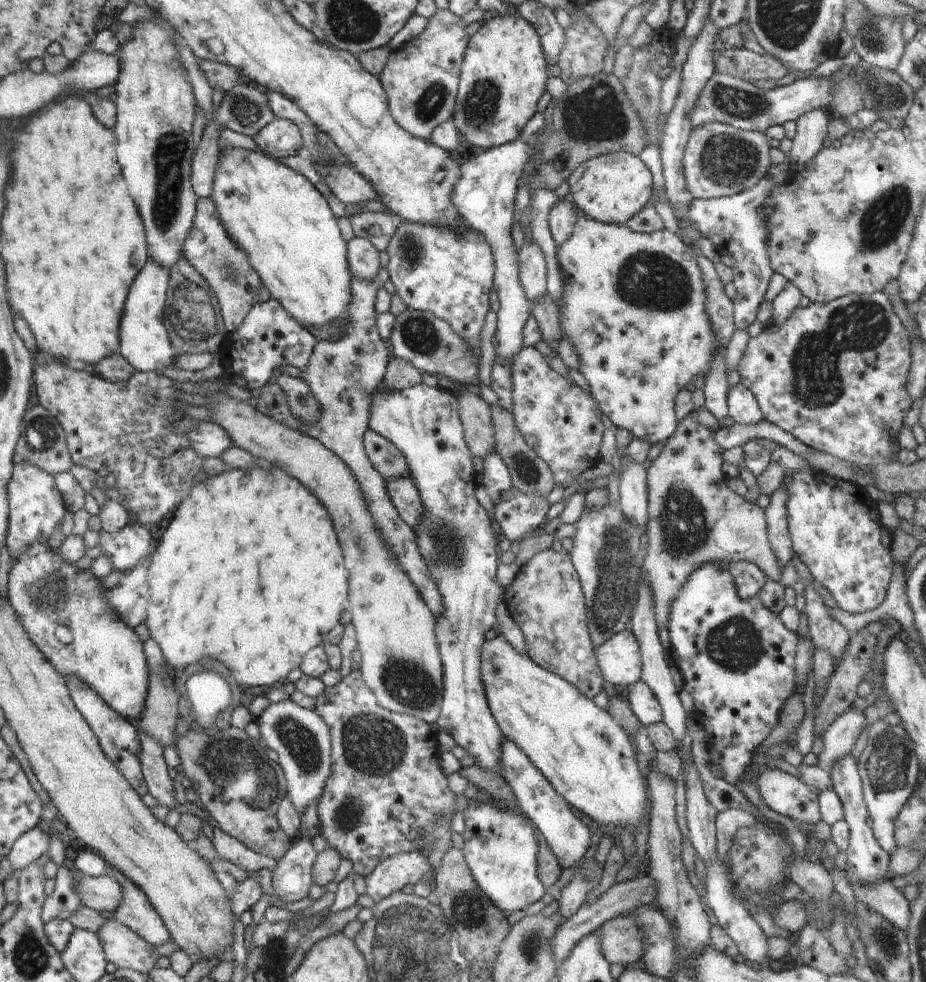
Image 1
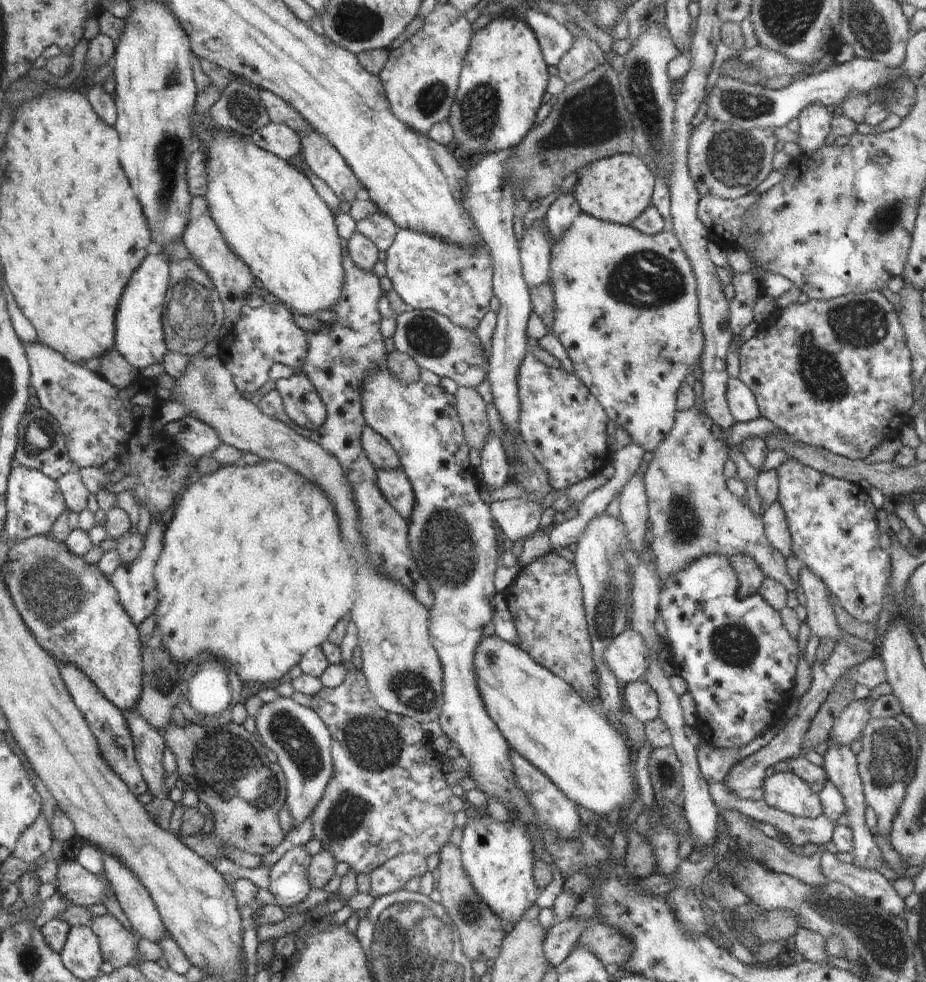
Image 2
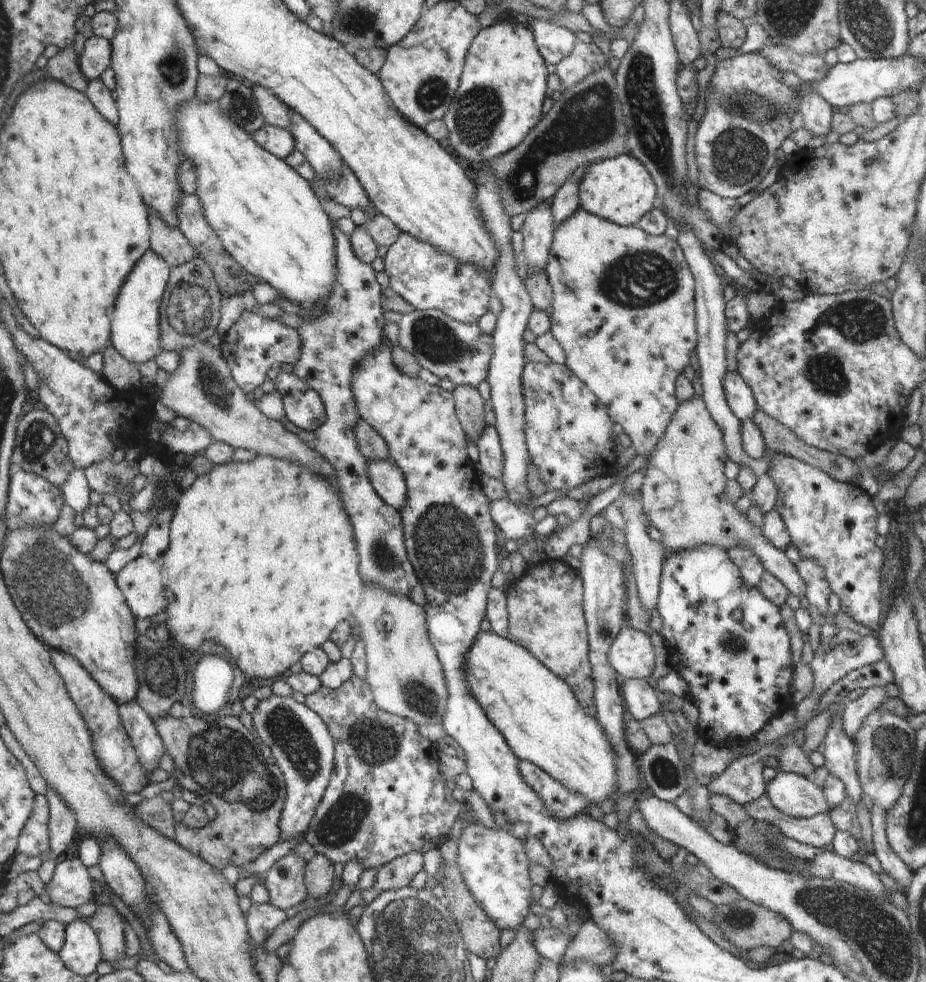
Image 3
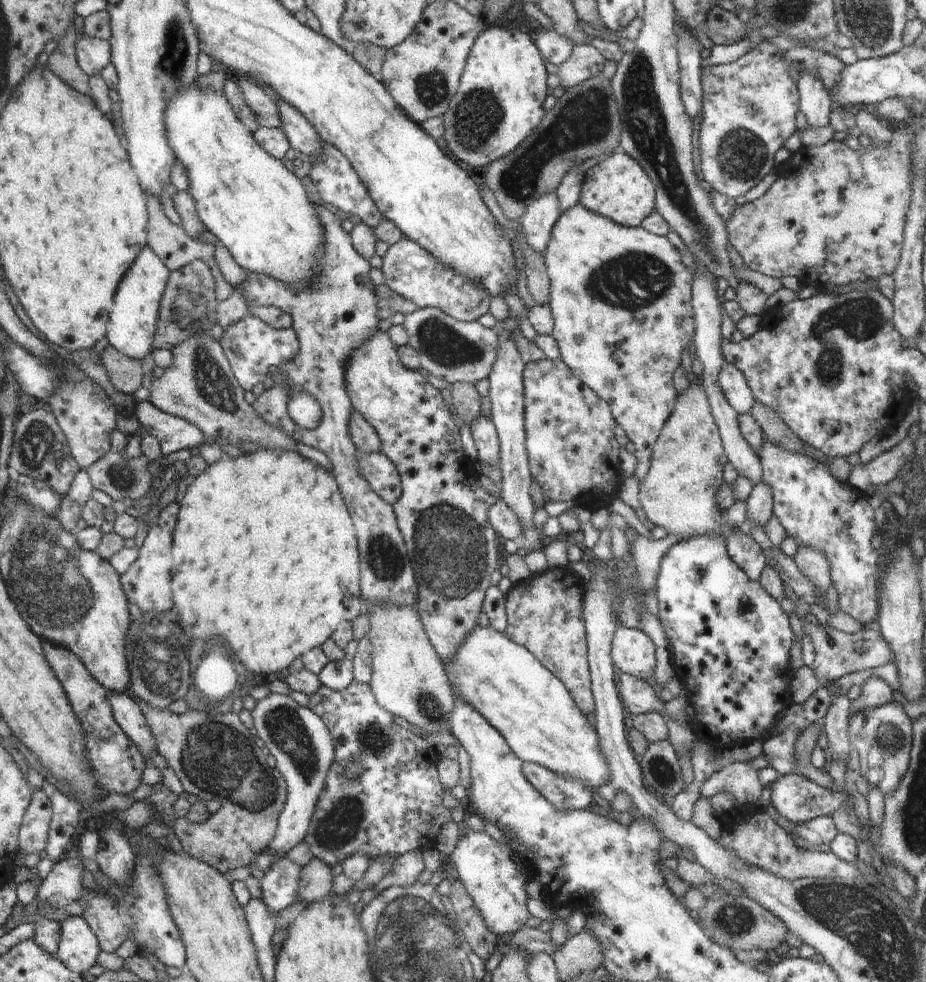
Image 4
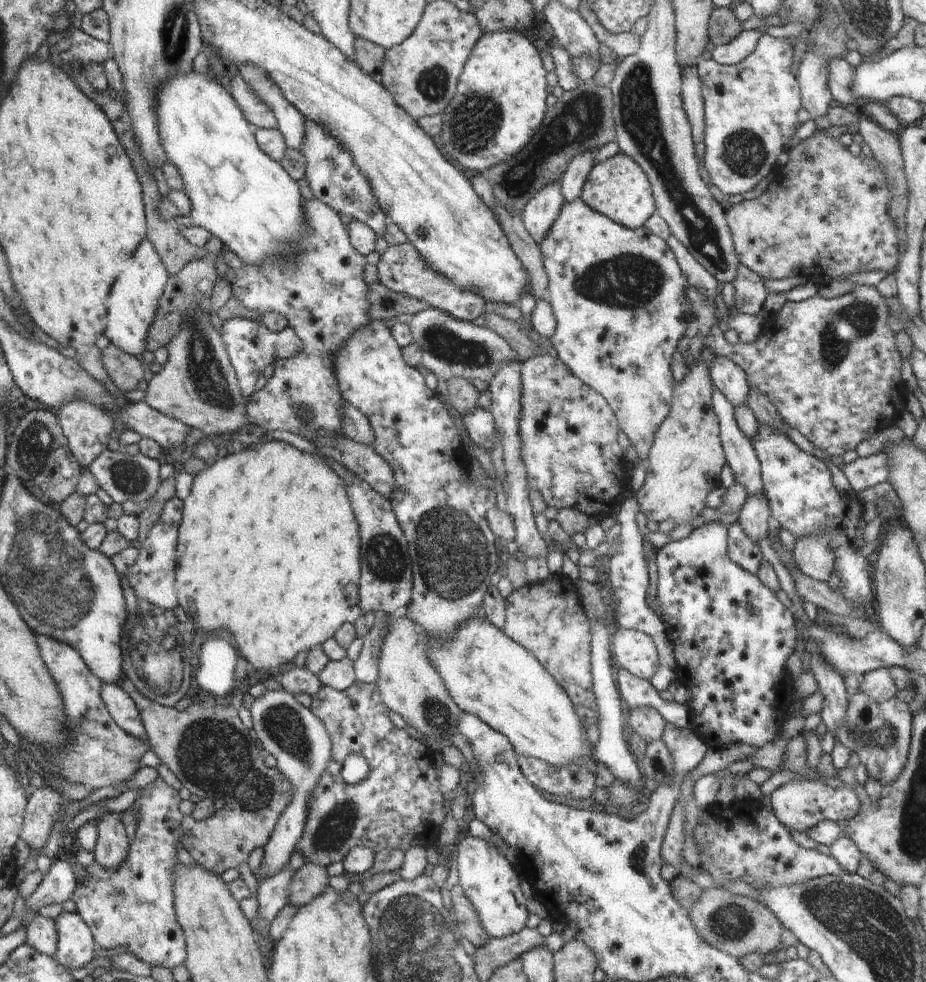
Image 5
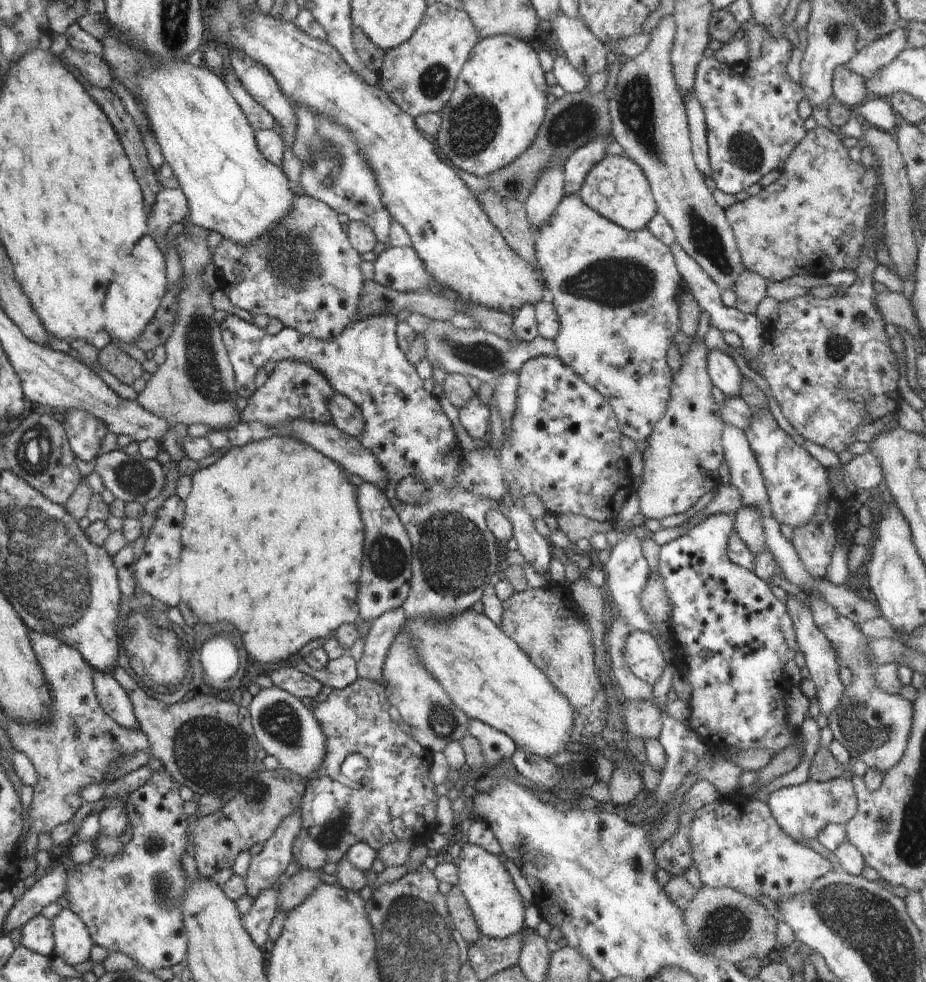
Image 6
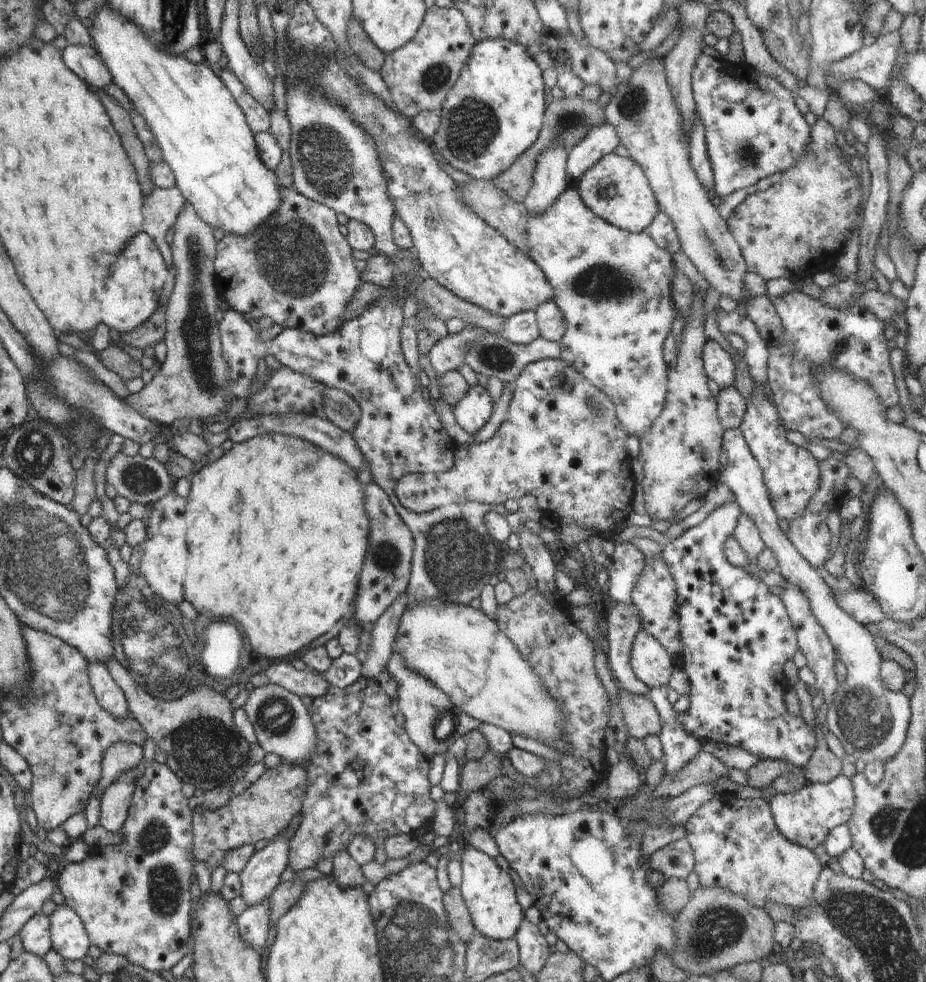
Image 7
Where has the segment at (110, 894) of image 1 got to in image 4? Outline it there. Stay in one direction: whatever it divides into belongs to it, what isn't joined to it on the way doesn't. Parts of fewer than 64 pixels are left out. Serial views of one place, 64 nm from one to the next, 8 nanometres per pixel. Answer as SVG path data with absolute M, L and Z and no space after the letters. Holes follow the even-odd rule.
M61 858L54 862L52 870L38 887L34 900L39 905L46 903L54 909L76 902L84 890L80 877L82 870L80 858Z

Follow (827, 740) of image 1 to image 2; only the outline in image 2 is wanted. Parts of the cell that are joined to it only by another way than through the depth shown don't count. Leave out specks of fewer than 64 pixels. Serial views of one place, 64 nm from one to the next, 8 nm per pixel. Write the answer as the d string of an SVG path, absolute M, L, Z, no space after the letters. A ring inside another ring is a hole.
M869 696L857 697L856 700L847 704L847 707L842 711L842 714L836 718L834 721L831 733L829 734L829 739L832 739L835 743L841 745L848 745L856 738L860 738L864 727L867 725L867 722L870 720L870 707L873 702L868 700Z

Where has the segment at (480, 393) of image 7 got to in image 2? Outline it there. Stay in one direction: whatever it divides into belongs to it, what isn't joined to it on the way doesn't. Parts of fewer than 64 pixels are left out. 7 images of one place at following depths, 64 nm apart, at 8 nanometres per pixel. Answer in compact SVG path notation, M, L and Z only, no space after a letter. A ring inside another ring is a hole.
M488 433L484 446L479 451L481 463L477 471L482 472L482 486L502 488L510 482L507 456L501 440L494 433Z

